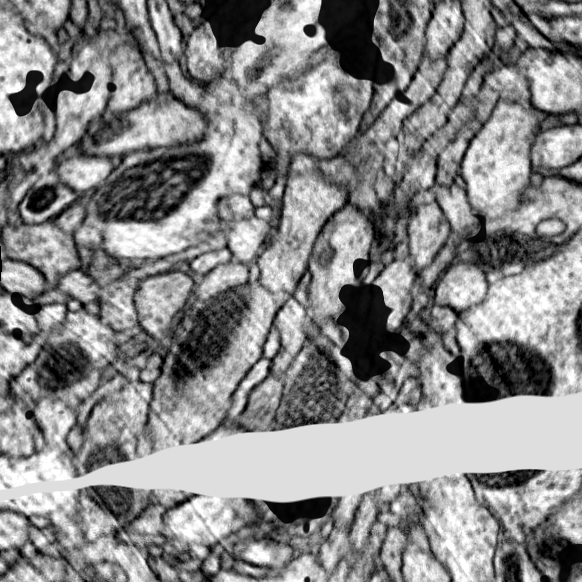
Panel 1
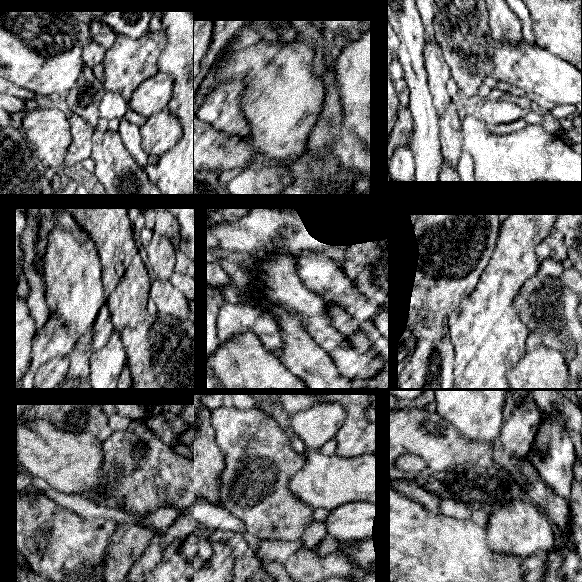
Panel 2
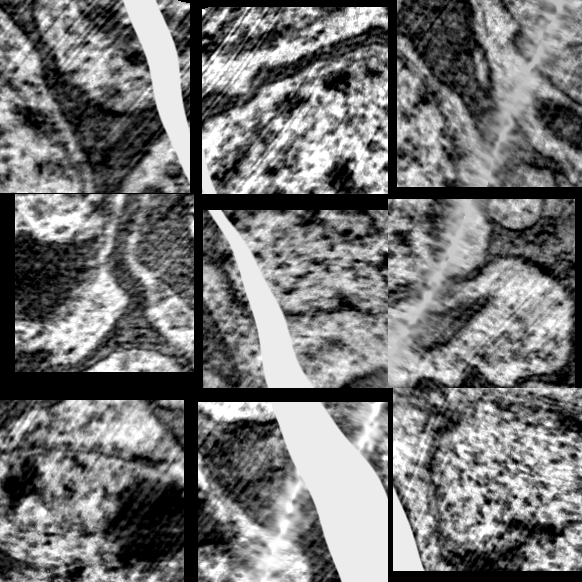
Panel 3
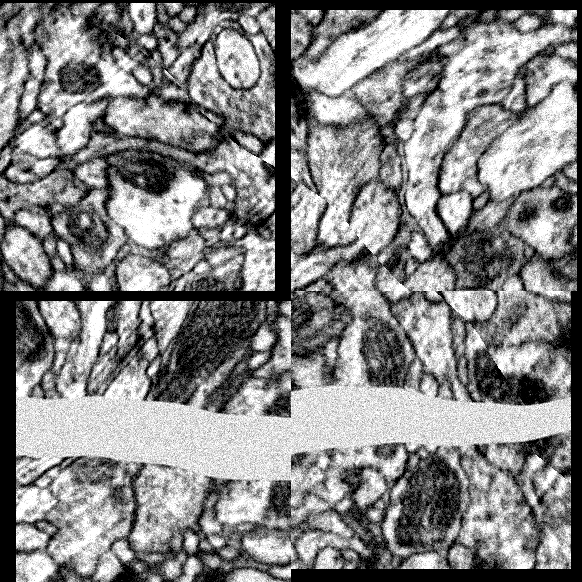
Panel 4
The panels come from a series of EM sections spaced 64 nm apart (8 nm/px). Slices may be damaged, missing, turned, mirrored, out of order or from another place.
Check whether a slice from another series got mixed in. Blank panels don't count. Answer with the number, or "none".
3

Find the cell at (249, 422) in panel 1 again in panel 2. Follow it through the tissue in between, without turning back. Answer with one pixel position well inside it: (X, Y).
(503, 23)

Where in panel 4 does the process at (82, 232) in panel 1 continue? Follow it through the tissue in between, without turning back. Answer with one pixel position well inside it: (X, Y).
(91, 173)

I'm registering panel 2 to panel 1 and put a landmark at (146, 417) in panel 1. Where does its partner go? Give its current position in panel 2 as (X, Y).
(215, 441)

